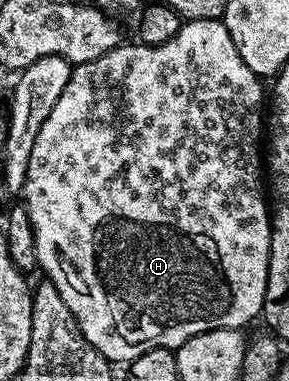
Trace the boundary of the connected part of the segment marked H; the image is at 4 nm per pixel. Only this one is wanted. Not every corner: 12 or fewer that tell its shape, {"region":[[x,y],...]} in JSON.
{"region":[[225,22],[71,69],[21,201],[114,364],[262,313]]}

